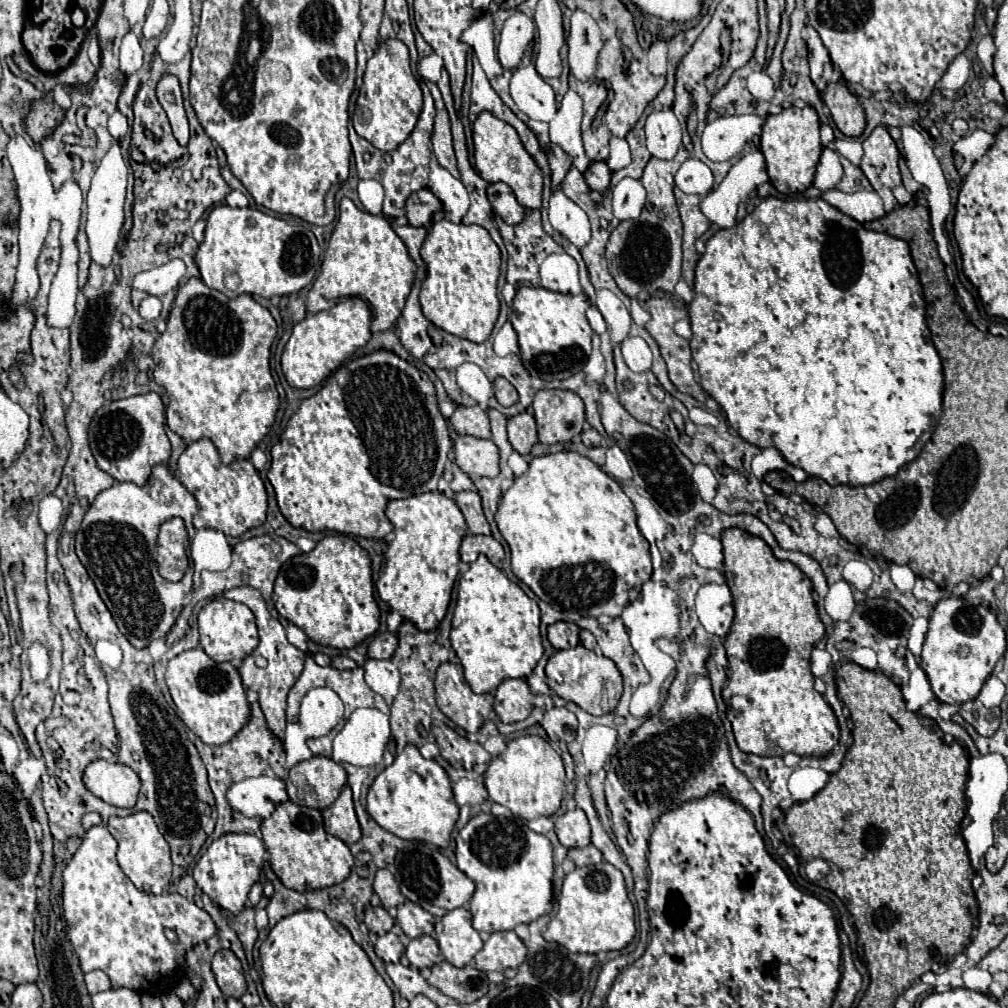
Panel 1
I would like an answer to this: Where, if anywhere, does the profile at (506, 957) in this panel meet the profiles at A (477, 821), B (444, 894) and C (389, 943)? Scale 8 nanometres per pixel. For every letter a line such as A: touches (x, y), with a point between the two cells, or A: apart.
A: touches (499, 931)
B: apart
C: apart

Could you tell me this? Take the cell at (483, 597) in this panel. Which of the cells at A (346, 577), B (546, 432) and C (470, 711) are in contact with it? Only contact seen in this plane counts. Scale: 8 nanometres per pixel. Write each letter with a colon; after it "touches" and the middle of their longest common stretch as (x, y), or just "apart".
A: apart
B: apart
C: touches (468, 682)

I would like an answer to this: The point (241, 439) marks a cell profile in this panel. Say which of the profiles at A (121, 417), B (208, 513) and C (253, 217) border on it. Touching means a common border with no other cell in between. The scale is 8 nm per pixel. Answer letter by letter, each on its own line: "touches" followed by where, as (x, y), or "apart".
A: touches (165, 413)
B: touches (218, 450)
C: touches (223, 293)

